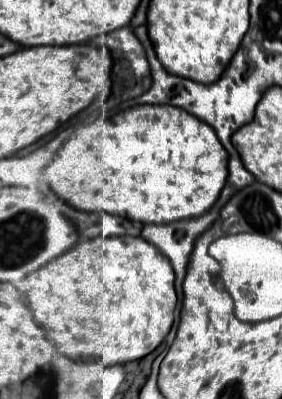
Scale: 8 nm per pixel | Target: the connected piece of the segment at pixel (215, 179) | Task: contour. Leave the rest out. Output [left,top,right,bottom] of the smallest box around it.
[43,104,227,224]

